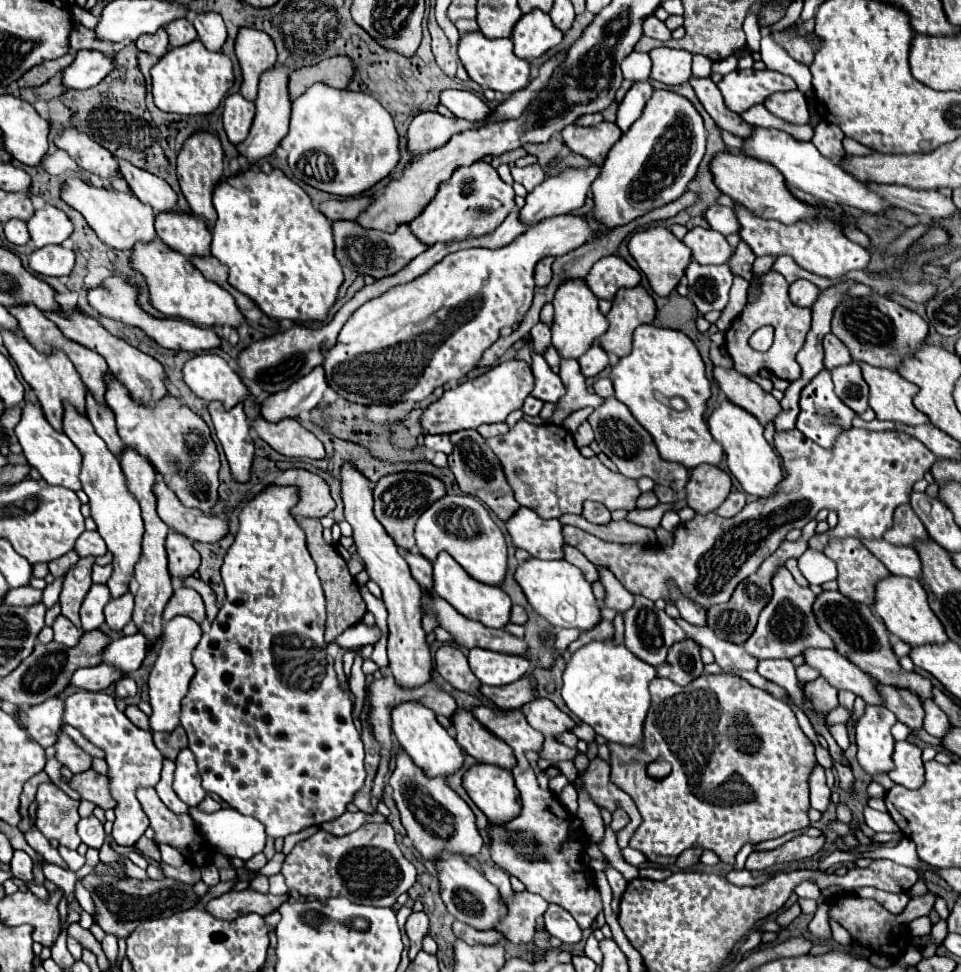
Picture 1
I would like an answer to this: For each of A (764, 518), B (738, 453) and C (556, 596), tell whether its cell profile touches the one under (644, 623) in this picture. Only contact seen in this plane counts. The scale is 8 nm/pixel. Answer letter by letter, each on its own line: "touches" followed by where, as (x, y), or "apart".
A: touches (644, 596)
B: apart
C: apart

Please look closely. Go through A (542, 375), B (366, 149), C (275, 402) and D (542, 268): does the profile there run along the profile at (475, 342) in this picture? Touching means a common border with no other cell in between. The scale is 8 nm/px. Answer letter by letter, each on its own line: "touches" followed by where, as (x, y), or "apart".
A: apart
B: apart
C: touches (326, 375)
D: touches (536, 265)

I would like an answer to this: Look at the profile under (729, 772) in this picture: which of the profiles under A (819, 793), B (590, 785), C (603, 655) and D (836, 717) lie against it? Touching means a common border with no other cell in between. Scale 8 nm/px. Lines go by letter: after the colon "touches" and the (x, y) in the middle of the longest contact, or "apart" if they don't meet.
A: touches (808, 785)
B: touches (632, 800)
C: touches (644, 719)
D: apart

